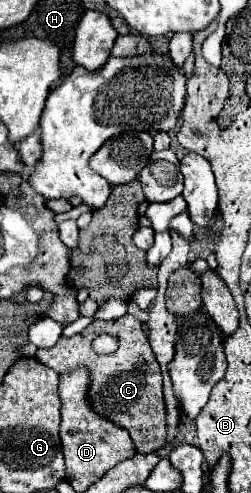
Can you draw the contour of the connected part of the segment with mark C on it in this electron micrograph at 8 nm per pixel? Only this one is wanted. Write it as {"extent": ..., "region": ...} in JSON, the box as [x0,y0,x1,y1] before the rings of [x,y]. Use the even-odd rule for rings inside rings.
{"extent":[34,314,166,454],"region":[[[126,314],[118,320],[94,320],[80,334],[70,338],[60,338],[50,350],[38,350],[34,356],[44,366],[58,370],[58,374],[68,374],[76,368],[86,368],[90,376],[88,402],[96,414],[110,420],[112,424],[128,430],[134,440],[136,452],[150,454],[164,446],[166,424],[164,424],[164,396],[162,396],[162,374],[142,330],[142,324]],[[98,334],[110,334],[118,338],[118,350],[108,356],[100,356],[92,350],[92,340]]]}

